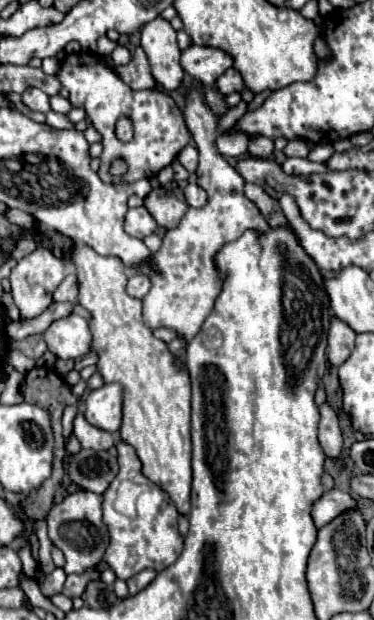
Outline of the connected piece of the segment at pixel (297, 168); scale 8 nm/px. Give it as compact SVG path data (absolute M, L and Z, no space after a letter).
M290 157L282 163L282 171L288 175L312 175L312 173L330 173L326 163L314 163L310 159L300 159L300 157Z

